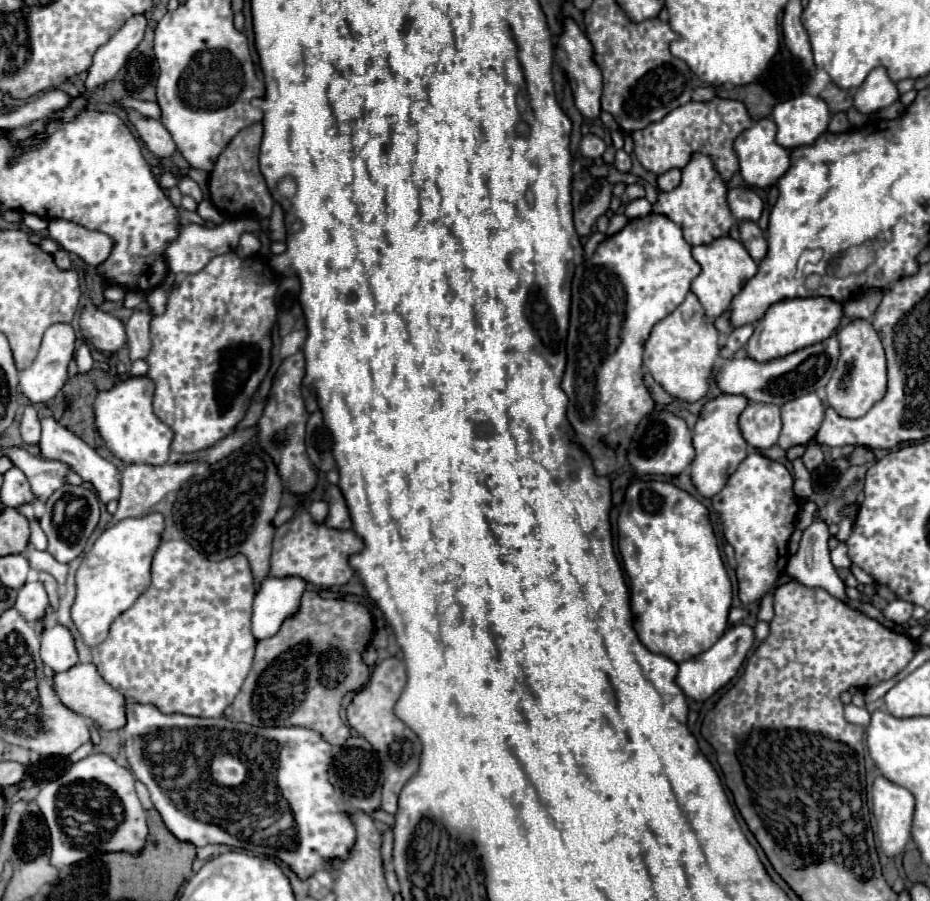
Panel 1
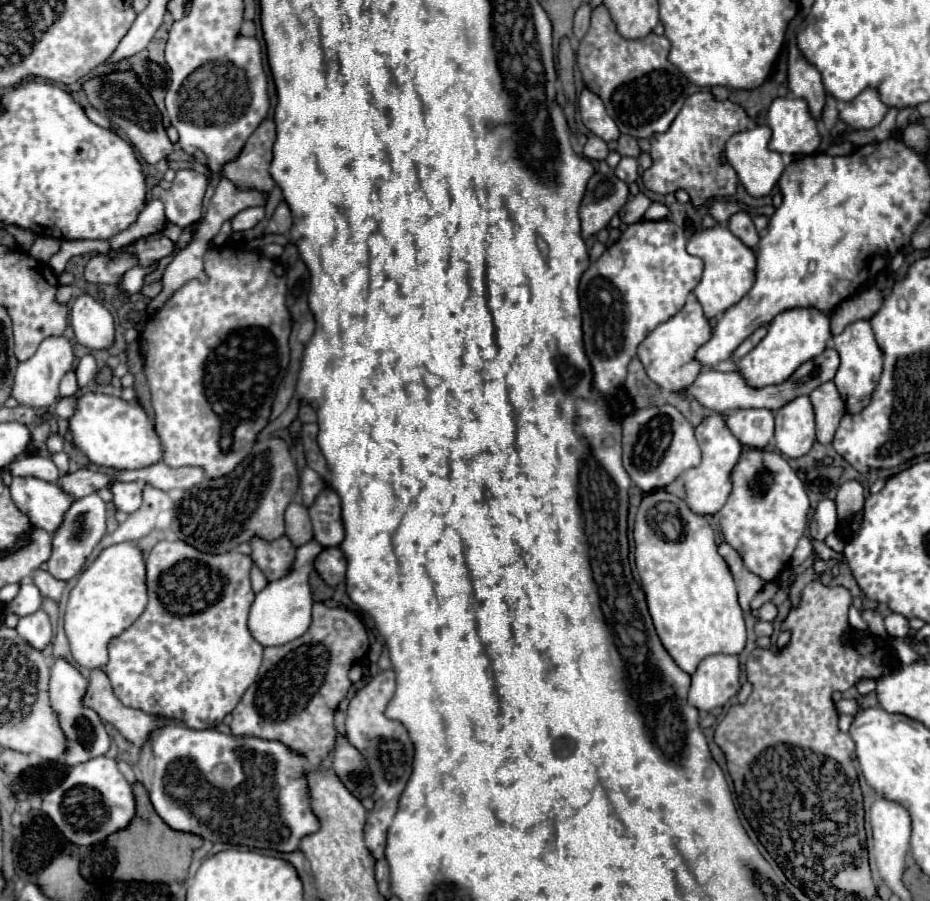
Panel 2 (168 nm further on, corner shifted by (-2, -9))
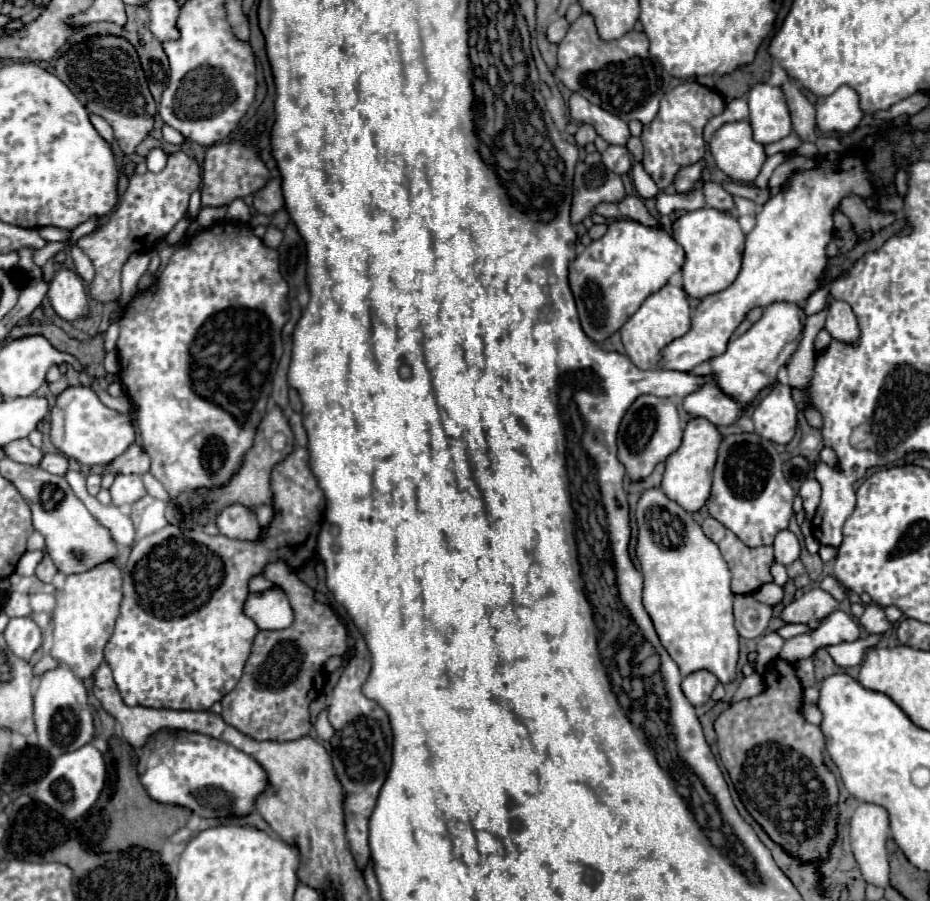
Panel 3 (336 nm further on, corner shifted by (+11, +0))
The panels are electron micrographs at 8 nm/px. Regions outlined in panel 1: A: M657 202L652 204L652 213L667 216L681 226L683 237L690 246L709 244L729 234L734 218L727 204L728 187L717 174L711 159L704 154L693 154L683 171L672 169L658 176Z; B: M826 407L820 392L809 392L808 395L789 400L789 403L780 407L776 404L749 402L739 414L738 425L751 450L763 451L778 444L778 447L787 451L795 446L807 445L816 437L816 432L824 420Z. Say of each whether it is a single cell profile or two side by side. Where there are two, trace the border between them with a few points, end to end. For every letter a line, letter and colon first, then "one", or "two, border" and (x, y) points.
A: two, border (682, 171), (679, 185), (670, 190), (659, 191)
B: two, border (780, 407), (781, 427), (777, 438), (778, 443)

